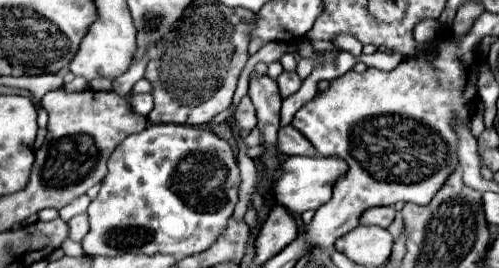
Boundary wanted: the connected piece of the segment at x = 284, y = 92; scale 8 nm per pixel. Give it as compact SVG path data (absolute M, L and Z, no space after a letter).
M283 72L283 74L277 78L277 84L279 84L281 96L283 96L283 98L287 98L287 96L291 96L293 92L297 92L297 90L299 90L301 80L299 80L299 76L297 76L295 72Z

